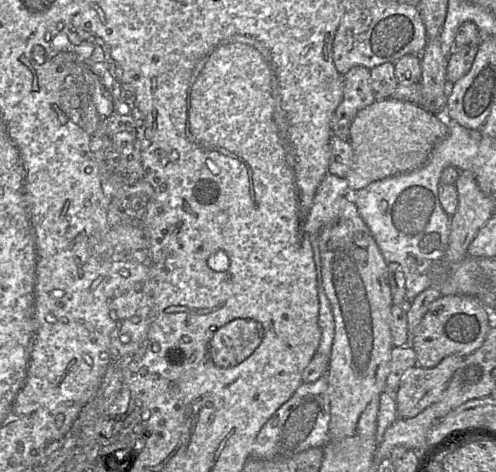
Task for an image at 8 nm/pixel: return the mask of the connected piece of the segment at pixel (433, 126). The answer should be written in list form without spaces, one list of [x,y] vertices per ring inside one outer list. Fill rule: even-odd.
[[[385,99],[374,102],[357,113],[351,126],[349,143],[354,152],[354,163],[346,176],[349,190],[355,192],[367,185],[423,167],[434,146],[448,134],[442,115],[404,101]]]

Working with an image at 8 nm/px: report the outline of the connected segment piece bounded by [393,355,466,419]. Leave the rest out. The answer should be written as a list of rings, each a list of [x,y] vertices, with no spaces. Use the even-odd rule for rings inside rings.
[[[450,355],[433,368],[414,366],[407,369],[393,394],[398,418],[413,418],[440,401],[465,357]]]

